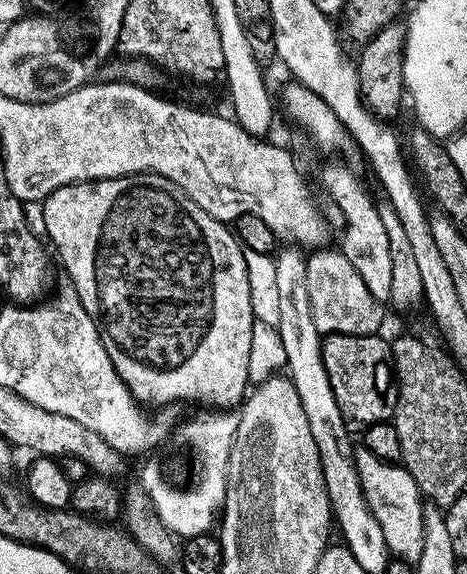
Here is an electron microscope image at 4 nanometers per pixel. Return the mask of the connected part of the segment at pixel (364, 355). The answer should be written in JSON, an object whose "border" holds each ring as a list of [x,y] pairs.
{"border":[[[330,334],[322,341],[322,357],[324,370],[328,370],[328,382],[332,386],[332,394],[336,394],[336,402],[340,406],[340,414],[344,414],[346,423],[351,426],[369,426],[390,420],[398,405],[398,382],[394,374],[392,344],[389,339],[381,340],[381,335],[349,336],[348,334]]]}

